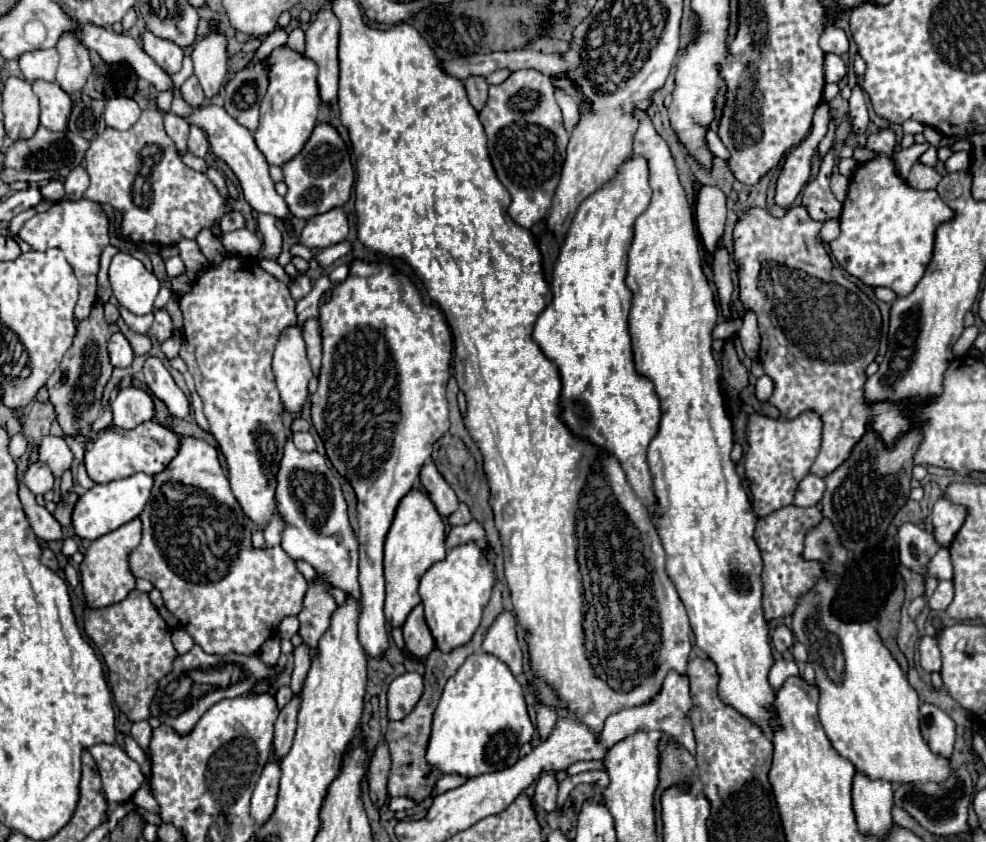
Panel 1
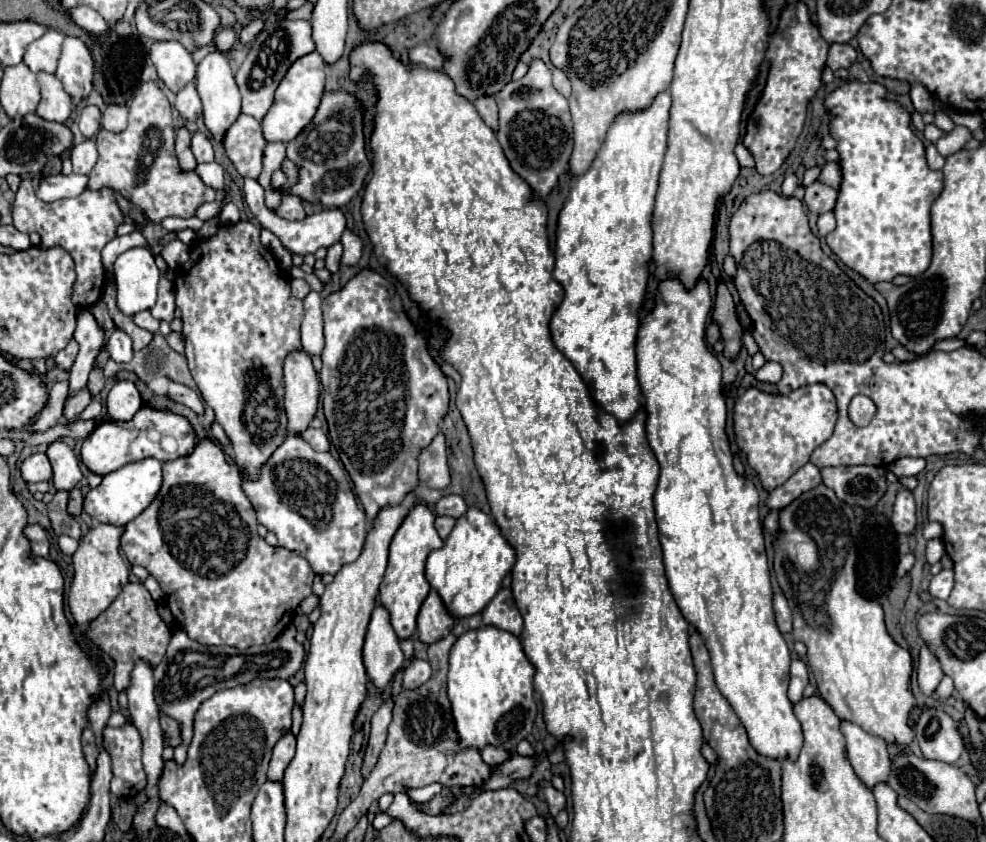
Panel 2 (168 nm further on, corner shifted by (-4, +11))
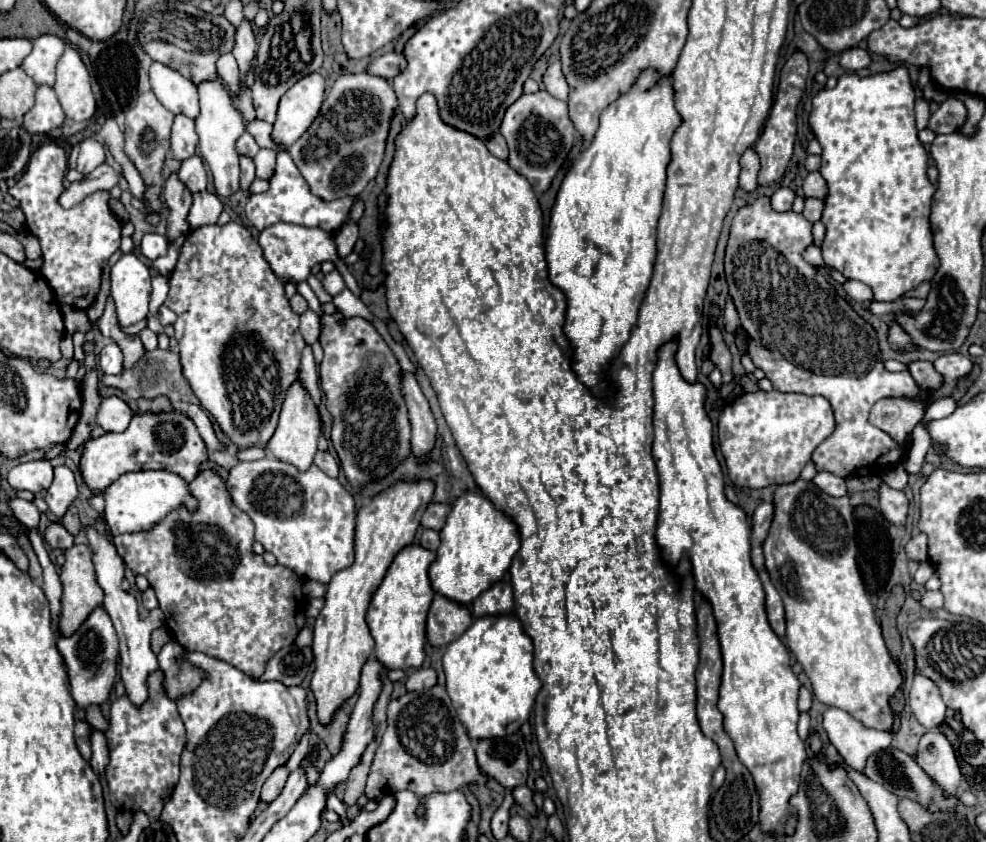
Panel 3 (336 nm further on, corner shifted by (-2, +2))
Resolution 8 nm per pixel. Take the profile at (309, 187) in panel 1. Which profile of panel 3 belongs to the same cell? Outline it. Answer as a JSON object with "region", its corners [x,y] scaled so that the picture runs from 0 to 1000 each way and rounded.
{"region":[[[372,87],[346,89],[338,99],[317,148],[293,175],[293,182],[303,203],[307,203],[315,227],[326,236],[364,232],[382,208],[390,184],[397,141],[403,129],[405,120],[390,94]]]}

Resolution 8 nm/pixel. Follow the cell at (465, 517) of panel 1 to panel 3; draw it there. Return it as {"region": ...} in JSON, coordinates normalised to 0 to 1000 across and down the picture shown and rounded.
{"region":[[[437,597],[437,600],[431,605],[429,614],[427,614],[427,624],[429,624],[431,628],[447,631],[447,626],[449,626],[449,621],[451,621],[451,616],[453,616],[453,607],[455,607],[455,605],[457,605],[455,600]]]}

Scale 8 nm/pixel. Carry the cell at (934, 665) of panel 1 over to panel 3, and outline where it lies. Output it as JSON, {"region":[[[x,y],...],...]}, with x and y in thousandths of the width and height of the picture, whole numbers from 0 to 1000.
{"region":[[[928,802],[926,816],[922,823],[922,837],[928,849],[928,854],[938,863],[938,866],[948,866],[958,856],[958,835],[952,825],[952,818],[944,806]]]}

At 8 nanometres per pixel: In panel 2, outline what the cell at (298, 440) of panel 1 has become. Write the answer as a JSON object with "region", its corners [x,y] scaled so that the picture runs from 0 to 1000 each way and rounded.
{"region":[[[311,508],[311,511],[305,513],[305,520],[307,520],[309,525],[313,525],[315,532],[322,534],[322,537],[330,537],[330,534],[334,534],[334,525],[332,525],[332,518],[328,515],[328,511]]]}

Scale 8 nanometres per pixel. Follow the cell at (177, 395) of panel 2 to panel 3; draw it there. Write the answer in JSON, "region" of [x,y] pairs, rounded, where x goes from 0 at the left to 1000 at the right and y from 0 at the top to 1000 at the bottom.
{"region":[[[192,481],[190,493],[196,498],[196,502],[198,502],[202,517],[206,519],[206,524],[210,526],[212,536],[228,536],[228,529],[218,517],[218,510],[216,510],[216,502],[214,502],[212,493],[202,481]]]}

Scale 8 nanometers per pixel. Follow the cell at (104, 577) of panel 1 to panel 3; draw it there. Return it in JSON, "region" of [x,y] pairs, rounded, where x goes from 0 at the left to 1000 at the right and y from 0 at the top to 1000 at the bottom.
{"region":[[[74,647],[66,654],[66,669],[62,671],[62,692],[64,692],[64,707],[62,707],[62,730],[58,740],[58,749],[62,757],[74,754],[80,742],[88,735],[88,730],[104,716],[104,702],[100,702],[100,695],[96,692],[96,673],[92,664],[90,647]]]}

